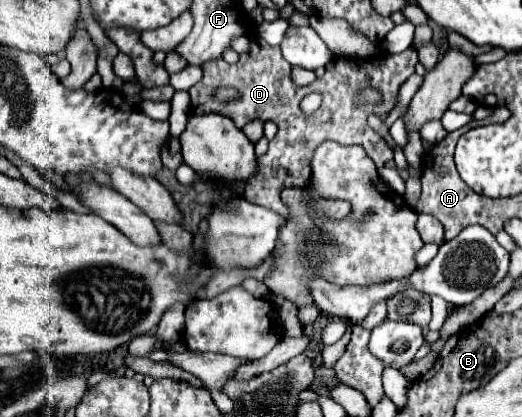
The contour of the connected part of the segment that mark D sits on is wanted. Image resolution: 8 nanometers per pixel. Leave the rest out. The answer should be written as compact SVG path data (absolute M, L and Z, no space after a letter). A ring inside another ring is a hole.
M253 38L249 52L241 54L237 64L227 64L225 60L211 60L203 64L203 78L199 84L195 84L191 94L191 106L199 114L217 112L235 122L237 128L242 129L247 122L261 118L261 120L273 120L279 130L275 138L269 142L267 154L257 158L257 172L249 178L245 188L245 198L253 204L265 206L275 210L277 214L285 216L287 208L283 206L279 194L283 188L303 188L309 182L311 172L311 156L313 150L325 142L335 140L341 144L359 144L365 148L365 152L373 158L373 162L381 168L389 158L393 158L393 150L387 146L383 136L379 136L373 128L367 124L367 114L381 114L391 112L393 100L397 96L399 86L415 72L417 64L417 52L405 50L401 54L383 56L379 60L371 58L338 57L326 66L325 76L316 79L308 86L297 86L289 74L289 62L285 62L279 46L269 46L263 38ZM219 88L235 88L239 92L239 98L235 102L217 102L215 94ZM365 88L379 90L383 100L379 104L369 104L369 108L357 108L355 96ZM313 91L321 92L323 104L313 114L305 114L299 106L299 102L305 98L305 94Z

